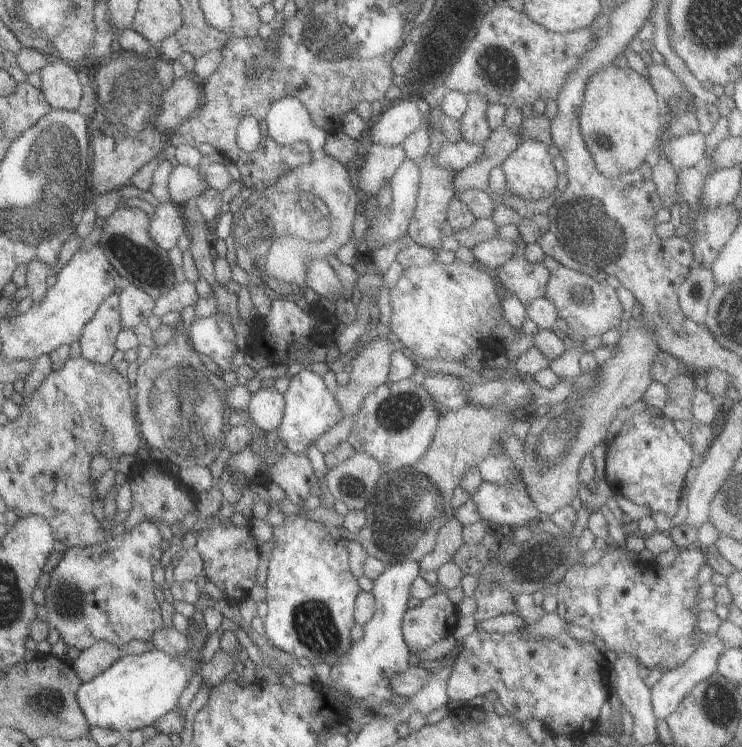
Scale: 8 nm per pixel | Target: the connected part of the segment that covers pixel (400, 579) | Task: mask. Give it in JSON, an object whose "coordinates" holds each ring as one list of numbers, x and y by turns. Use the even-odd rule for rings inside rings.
{"coordinates":[[403,559,385,565,385,570,372,580,370,593,374,598,374,612,362,626,361,638,352,641,347,652,341,656,341,660,337,660,330,668,330,686,332,690,336,690,336,694,331,694,331,698,335,702,341,702,348,709,350,704,372,713,376,706,387,705,391,702,393,697,393,692,389,688,391,676,397,672,403,672,409,666,410,652,403,640,400,626,403,613,407,610,409,585,420,574,418,562]]}

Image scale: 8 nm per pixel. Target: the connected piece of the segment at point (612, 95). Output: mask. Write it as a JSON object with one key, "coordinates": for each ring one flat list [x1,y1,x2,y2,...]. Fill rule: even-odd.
{"coordinates":[[607,65,589,76,585,83,578,127,595,168,605,178,617,178,639,168,645,156,656,148,662,134,660,99,638,72]]}

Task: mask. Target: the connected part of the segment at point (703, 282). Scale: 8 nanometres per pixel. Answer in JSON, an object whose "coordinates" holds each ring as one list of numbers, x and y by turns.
{"coordinates":[[690,266,687,276,677,289,678,306,683,316,702,324,707,310,707,299,715,287,710,269]]}

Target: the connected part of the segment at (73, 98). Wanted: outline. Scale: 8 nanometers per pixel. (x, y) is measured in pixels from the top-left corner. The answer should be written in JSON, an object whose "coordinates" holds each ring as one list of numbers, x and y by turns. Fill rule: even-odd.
{"coordinates":[[61,59,49,62,39,75,39,90,50,108,76,111,82,95,82,85,77,81,76,68]]}

